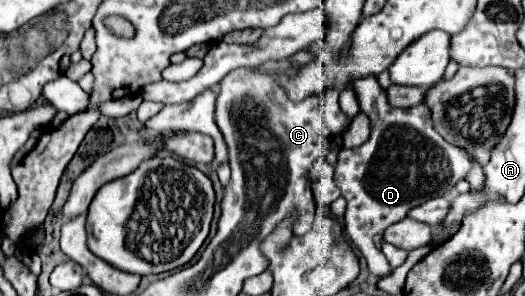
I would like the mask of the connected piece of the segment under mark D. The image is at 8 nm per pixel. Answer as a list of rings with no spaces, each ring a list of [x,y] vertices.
[[[365,76],[349,84],[355,92],[361,112],[371,120],[371,136],[357,148],[343,148],[335,164],[335,184],[341,196],[347,200],[345,232],[351,242],[363,252],[369,264],[369,272],[375,276],[387,276],[391,272],[387,258],[375,248],[373,236],[385,232],[387,226],[403,220],[405,214],[435,198],[447,194],[459,180],[471,170],[471,158],[465,150],[449,144],[441,134],[433,130],[431,114],[425,106],[395,108],[387,104],[387,94],[379,86],[377,76]]]

